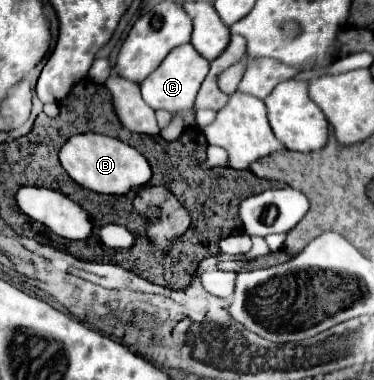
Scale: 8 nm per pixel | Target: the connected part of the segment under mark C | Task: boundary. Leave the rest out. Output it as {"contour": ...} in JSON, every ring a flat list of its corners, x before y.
{"contour":[[182,44,178,48,174,48,166,60,158,66,156,72,152,72,142,84,140,84,140,90,142,90,142,98,146,100,148,106,152,106,154,110,168,110,170,114,182,114,184,120,186,120,186,126,192,126,196,124,194,122,194,112,192,112,192,106,194,106,194,100,196,100,196,94,202,86,202,80,206,78,208,74,208,68,210,64,198,56,198,52,194,50,192,44]]}

